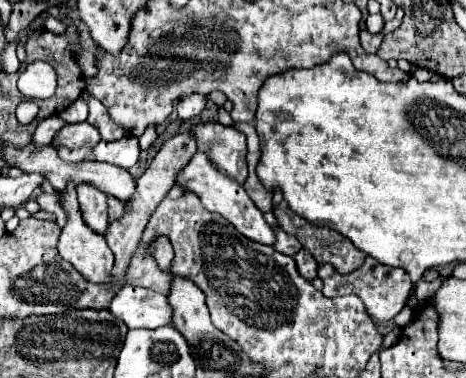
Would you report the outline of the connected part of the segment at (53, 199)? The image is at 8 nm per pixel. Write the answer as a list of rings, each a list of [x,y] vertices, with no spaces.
[[[42,192],[36,200],[42,210],[53,213],[56,216],[57,224],[62,229],[66,224],[66,213],[64,210],[62,210],[61,206],[58,206],[59,197],[57,194],[48,194]]]

